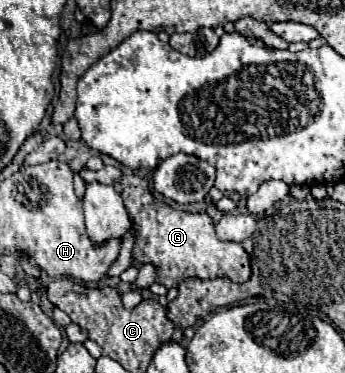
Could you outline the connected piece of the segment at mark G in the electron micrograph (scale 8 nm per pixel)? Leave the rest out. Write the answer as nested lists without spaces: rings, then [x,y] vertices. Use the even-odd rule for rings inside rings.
[[[138,175],[122,177],[122,199],[132,221],[134,249],[132,259],[140,265],[152,263],[158,271],[156,283],[166,289],[178,287],[184,279],[216,279],[226,277],[234,283],[244,283],[250,279],[250,257],[240,243],[220,241],[214,231],[214,221],[206,213],[178,211],[164,201],[154,199],[148,189],[148,181]]]

